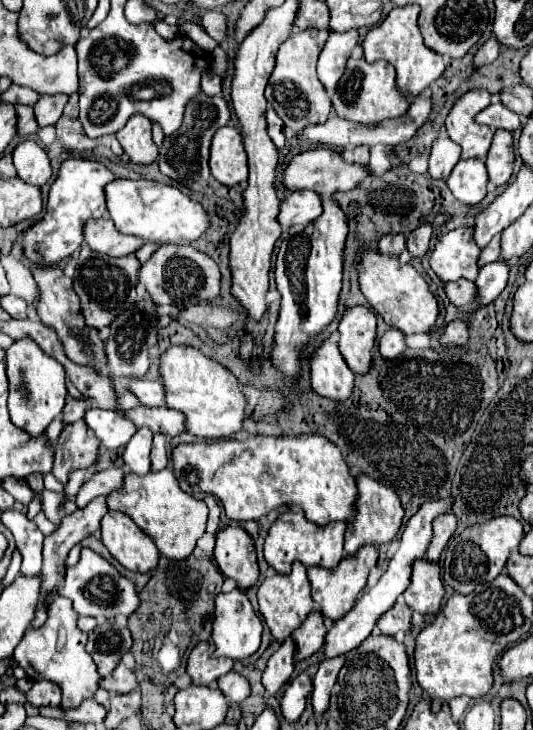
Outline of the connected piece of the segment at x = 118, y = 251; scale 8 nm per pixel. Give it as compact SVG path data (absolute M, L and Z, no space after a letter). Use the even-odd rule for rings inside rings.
M91 218L83 226L85 242L103 254L111 256L127 256L131 252L137 252L143 246L143 240L137 236L127 236L117 232L117 228L111 224L111 218Z

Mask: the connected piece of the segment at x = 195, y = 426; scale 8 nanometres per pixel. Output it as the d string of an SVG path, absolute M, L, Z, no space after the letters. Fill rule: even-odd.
M171 346L161 356L161 380L167 392L167 406L185 414L187 432L199 438L221 440L233 438L247 418L247 396L241 392L239 380L219 362L189 346Z

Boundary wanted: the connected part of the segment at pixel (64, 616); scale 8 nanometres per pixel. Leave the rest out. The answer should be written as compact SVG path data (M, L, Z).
M57 596L49 606L47 622L41 628L29 628L13 652L15 662L25 668L31 680L49 680L61 688L63 710L77 708L83 700L93 698L101 682L91 654L85 650L87 632L81 632L77 628L77 618L79 614L73 610L71 600L67 600L65 596Z

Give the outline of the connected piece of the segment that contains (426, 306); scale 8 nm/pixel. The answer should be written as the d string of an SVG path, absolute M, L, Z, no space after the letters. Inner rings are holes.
M367 250L363 254L361 264L363 264L363 272L359 274L361 292L389 326L401 330L403 334L431 332L439 318L439 304L437 298L431 294L425 278L411 264L399 264L397 258L383 256L375 250Z

